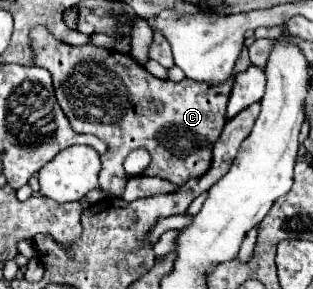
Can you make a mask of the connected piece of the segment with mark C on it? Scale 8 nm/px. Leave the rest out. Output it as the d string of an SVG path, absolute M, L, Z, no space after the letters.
M34 27L30 37L36 53L34 63L52 73L56 99L70 119L72 129L76 133L92 133L108 145L108 151L100 157L102 191L114 197L124 193L124 159L130 151L140 147L152 157L150 167L144 173L162 177L174 185L182 185L208 171L212 145L228 121L226 103L232 79L218 87L192 79L180 83L162 81L150 75L130 55L94 45L72 47L56 41L46 27Z

